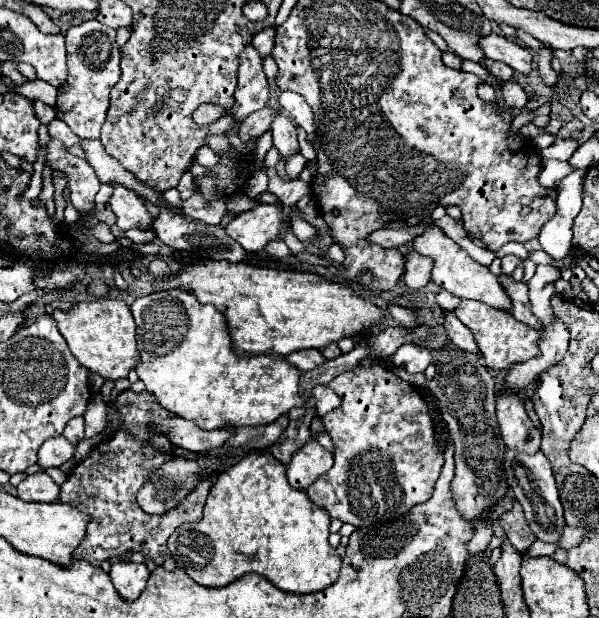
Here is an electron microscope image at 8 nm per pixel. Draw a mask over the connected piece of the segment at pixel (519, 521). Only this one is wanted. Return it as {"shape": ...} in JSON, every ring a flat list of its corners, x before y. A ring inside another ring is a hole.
{"shape":[[515,502,513,508,509,512,505,512,505,516,501,516,499,524,505,528,505,534,509,538,509,542,521,552,525,554,531,544,537,540,529,528,529,524,525,522,525,516,523,516,523,510,521,510,521,504]]}

